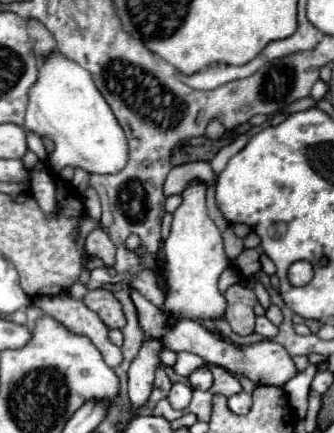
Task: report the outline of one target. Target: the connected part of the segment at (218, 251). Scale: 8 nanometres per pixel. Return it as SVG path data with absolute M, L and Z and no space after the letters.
M191 182L183 196L181 206L173 212L173 226L169 238L163 242L165 252L165 304L163 312L169 316L169 324L181 318L189 320L217 320L225 316L227 300L217 288L217 280L225 268L229 268L229 258L223 252L221 232L207 214L205 206L205 184Z

